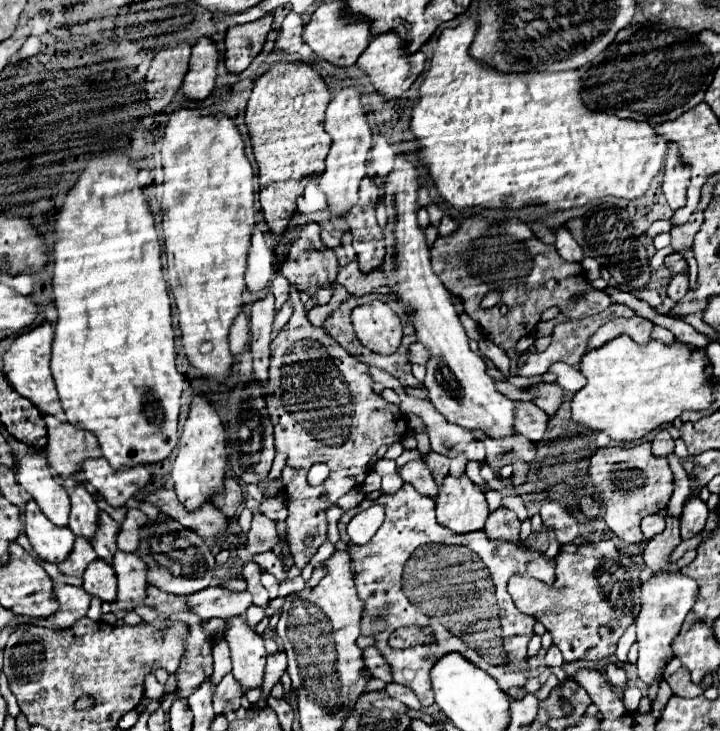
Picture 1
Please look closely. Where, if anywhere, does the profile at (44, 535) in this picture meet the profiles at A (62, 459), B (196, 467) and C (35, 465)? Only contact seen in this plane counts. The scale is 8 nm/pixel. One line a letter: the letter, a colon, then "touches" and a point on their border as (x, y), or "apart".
A: apart
B: apart
C: touches (45, 514)

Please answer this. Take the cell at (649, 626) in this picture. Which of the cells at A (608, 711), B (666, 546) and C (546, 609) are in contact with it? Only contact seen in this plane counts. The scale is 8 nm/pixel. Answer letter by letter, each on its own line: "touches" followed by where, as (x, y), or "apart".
A: apart
B: touches (658, 572)
C: touches (639, 601)

